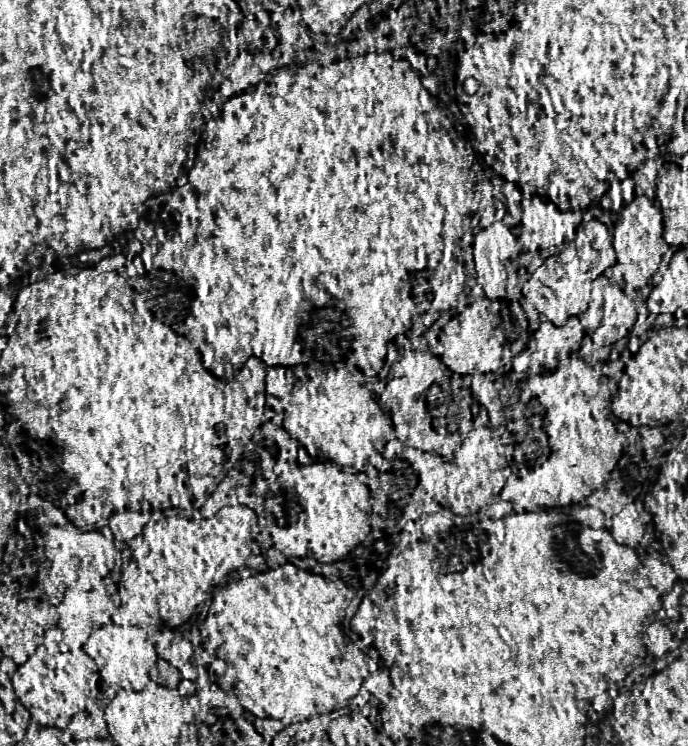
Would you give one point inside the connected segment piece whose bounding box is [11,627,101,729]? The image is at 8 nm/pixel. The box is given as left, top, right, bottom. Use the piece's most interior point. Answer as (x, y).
(52, 685)

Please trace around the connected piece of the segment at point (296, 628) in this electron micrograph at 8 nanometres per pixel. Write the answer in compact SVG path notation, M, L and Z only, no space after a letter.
M285 561L267 573L259 571L257 575L249 575L233 585L221 587L203 621L203 649L207 657L219 657L227 663L225 673L219 677L219 687L233 691L241 707L251 715L277 717L285 725L339 709L359 691L363 679L369 675L367 655L353 643L347 643L341 629L341 617L345 615L347 603L345 585L301 569L291 561Z

